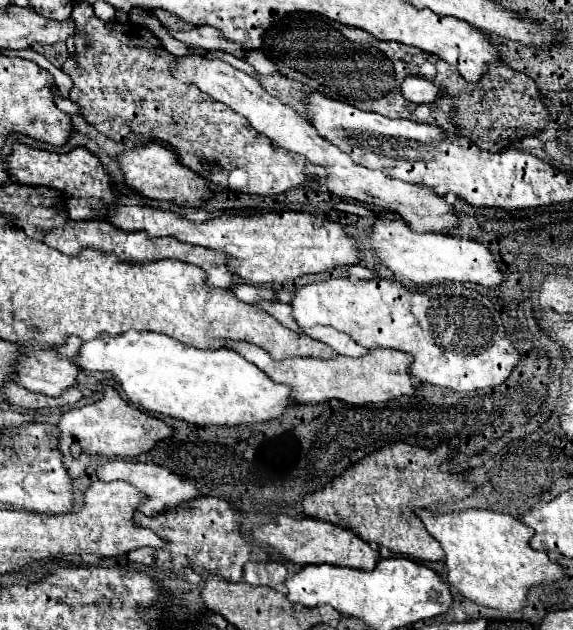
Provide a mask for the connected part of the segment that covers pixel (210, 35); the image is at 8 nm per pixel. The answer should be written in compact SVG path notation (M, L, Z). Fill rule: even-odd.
M212 26L194 27L188 31L171 31L165 28L175 39L194 46L203 47L207 51L224 51L243 59L246 48L240 44L229 42L216 28Z

